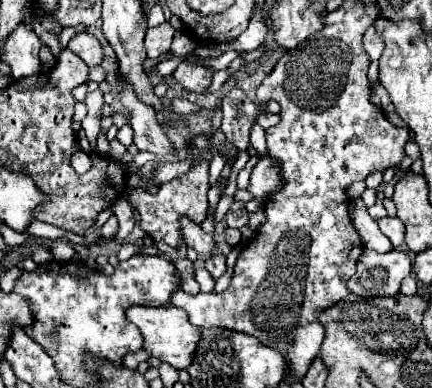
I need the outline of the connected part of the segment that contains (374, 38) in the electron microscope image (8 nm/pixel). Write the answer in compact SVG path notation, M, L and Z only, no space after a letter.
M370 27L370 29L366 31L366 35L362 37L362 43L364 43L364 51L368 53L370 61L378 61L380 55L382 55L382 51L384 51L384 43L382 43L382 39L376 35L376 29Z

